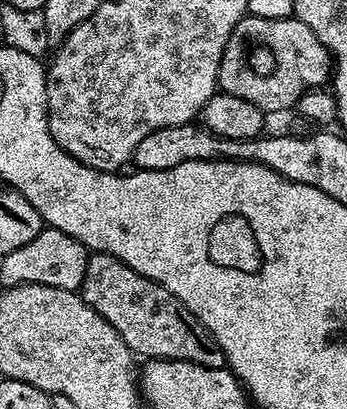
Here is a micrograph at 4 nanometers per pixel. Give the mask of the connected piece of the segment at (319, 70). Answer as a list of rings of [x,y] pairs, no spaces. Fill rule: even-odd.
[[[246,16],[231,31],[231,39],[227,39],[227,47],[223,51],[223,59],[219,63],[217,84],[220,92],[239,95],[239,99],[247,99],[247,103],[255,103],[266,115],[281,113],[284,109],[292,110],[297,100],[309,89],[320,89],[330,80],[331,58],[329,52],[319,39],[315,39],[315,31],[307,27],[298,17],[287,19],[259,19]]]

